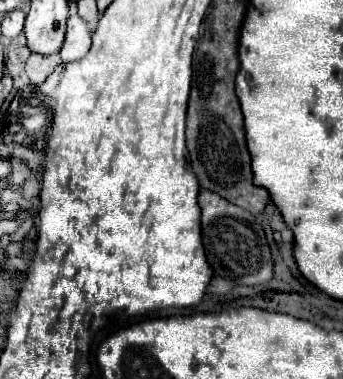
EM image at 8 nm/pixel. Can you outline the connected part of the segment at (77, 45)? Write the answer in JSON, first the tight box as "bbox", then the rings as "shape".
{"bbox":[60,16,92,62],"shape":[[[70,16],[66,28],[66,40],[60,50],[62,62],[74,62],[84,58],[90,50],[90,44],[92,44],[92,32],[88,28],[88,22],[80,16]]]}

